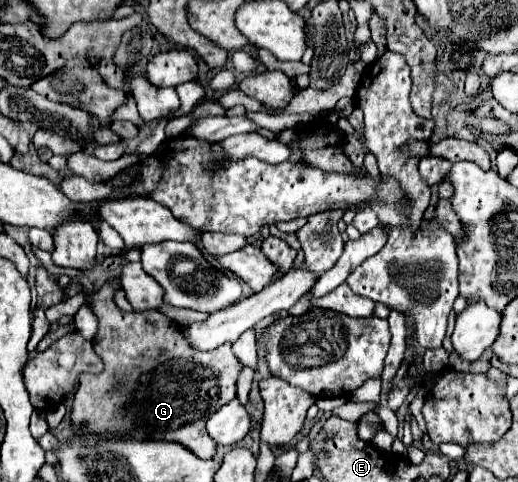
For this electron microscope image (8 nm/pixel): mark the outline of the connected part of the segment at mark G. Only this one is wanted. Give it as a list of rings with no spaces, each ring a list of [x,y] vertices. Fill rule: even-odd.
[[[119,277],[109,279],[89,301],[93,313],[99,319],[99,331],[93,337],[93,349],[103,359],[103,371],[99,375],[83,373],[79,377],[79,387],[71,405],[73,423],[79,425],[85,421],[91,425],[91,431],[99,435],[129,433],[135,439],[179,441],[181,445],[187,445],[187,449],[191,449],[197,457],[213,459],[217,453],[217,443],[207,435],[205,423],[215,413],[215,409],[235,399],[237,379],[243,371],[243,363],[233,355],[233,343],[223,343],[221,347],[211,351],[195,349],[181,337],[181,329],[161,311],[121,311],[113,301],[119,289]],[[117,383],[121,385],[121,389],[113,391]]]

